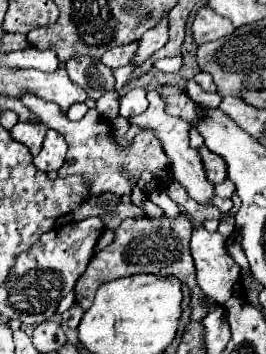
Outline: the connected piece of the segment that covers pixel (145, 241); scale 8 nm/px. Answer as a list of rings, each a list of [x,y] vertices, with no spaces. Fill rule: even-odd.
[[[184,215],[178,219],[126,219],[118,229],[116,229],[116,239],[98,251],[92,261],[88,263],[88,269],[84,271],[80,283],[76,283],[74,295],[76,303],[86,311],[90,309],[96,289],[108,281],[120,279],[120,277],[130,277],[136,273],[156,273],[156,275],[174,275],[182,283],[186,283],[192,291],[192,319],[200,321],[206,315],[206,307],[202,305],[202,291],[198,289],[196,283],[196,269],[194,269],[194,259],[190,255],[190,235],[192,235],[192,223]]]

